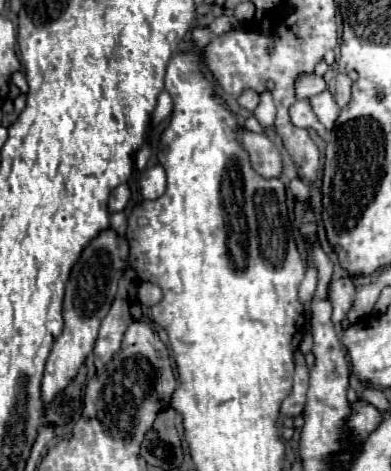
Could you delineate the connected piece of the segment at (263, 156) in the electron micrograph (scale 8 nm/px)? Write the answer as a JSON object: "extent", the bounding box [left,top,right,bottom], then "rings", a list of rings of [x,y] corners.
{"extent":[241,130,283,178],"rings":[[[241,130],[241,142],[245,150],[249,150],[251,166],[263,178],[279,178],[283,172],[283,160],[275,144],[265,134],[253,134],[249,130]]]}

